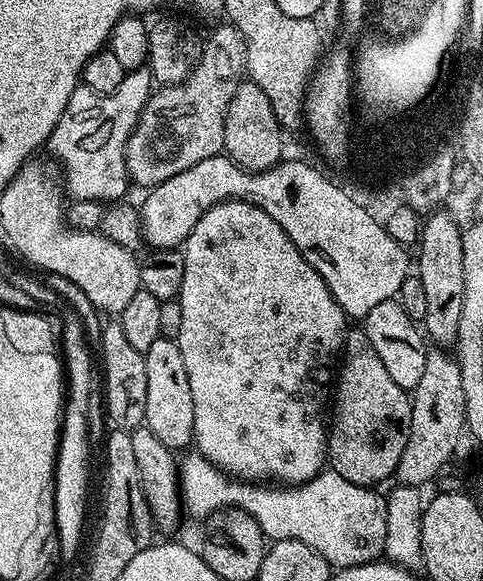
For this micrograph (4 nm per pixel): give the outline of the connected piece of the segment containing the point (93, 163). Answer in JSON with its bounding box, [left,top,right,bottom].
[49,69,153,205]

